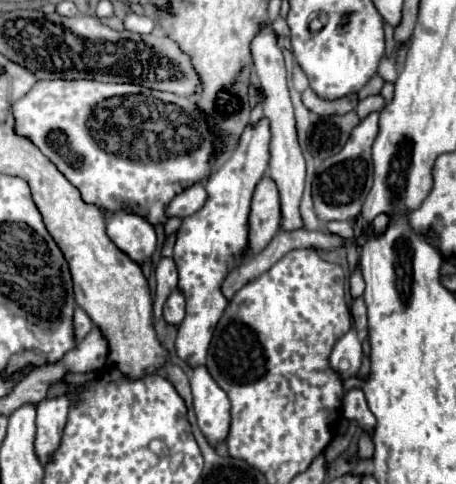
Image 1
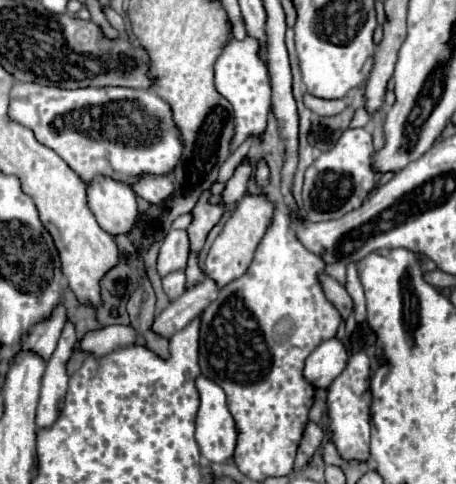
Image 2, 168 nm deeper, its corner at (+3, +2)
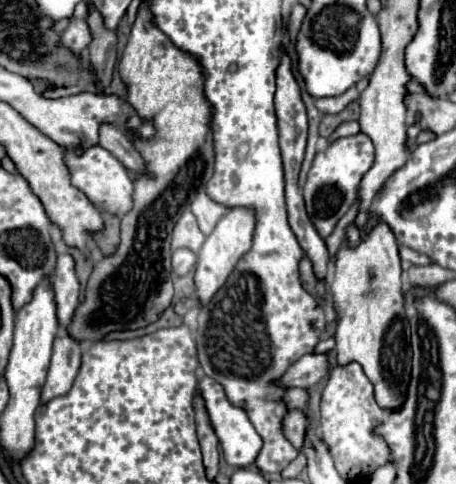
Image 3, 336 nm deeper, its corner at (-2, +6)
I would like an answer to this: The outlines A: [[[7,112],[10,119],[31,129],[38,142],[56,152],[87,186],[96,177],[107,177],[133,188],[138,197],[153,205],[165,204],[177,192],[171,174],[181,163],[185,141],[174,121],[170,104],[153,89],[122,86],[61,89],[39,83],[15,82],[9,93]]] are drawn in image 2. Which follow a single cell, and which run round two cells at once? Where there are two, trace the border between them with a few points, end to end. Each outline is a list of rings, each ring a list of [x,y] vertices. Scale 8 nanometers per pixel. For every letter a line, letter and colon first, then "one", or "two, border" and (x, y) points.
A: two, border (170, 176), (144, 175), (133, 188)

